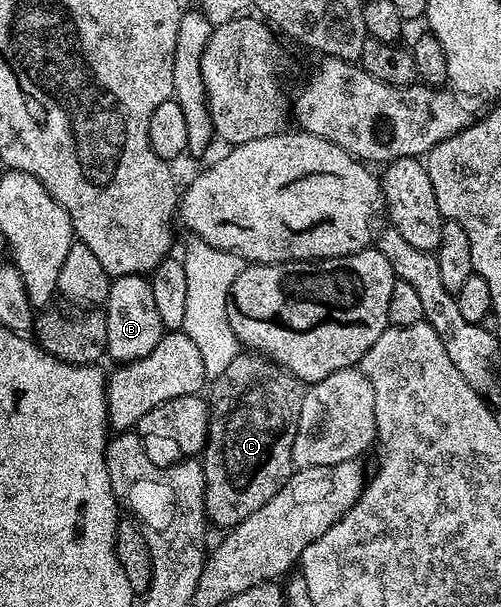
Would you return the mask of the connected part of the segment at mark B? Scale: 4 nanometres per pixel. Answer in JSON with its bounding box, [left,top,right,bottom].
[105,275,165,365]

